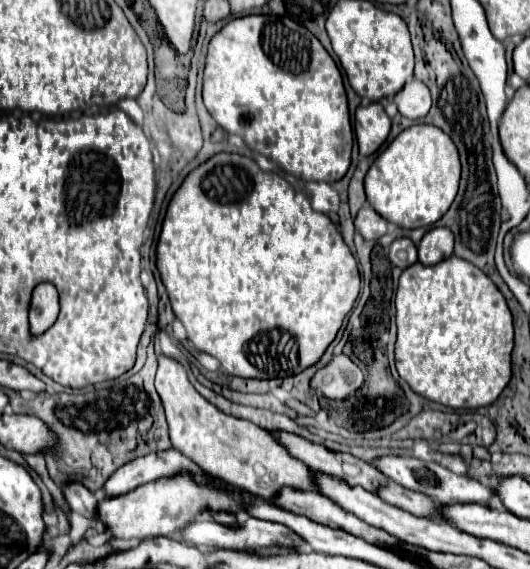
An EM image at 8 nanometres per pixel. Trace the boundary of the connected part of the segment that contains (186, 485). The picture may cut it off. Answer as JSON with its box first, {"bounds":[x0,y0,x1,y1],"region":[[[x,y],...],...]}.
{"bounds":[98,476,242,540],"region":[[[188,476],[170,478],[170,480],[158,480],[138,486],[136,490],[130,490],[128,494],[102,498],[98,502],[98,520],[112,532],[112,538],[118,540],[132,540],[132,538],[148,538],[148,536],[168,536],[176,538],[178,532],[190,524],[198,514],[202,514],[206,508],[212,510],[232,510],[240,512],[242,502],[236,498],[236,494],[226,494],[224,490],[218,490],[216,486],[196,486]]]}

